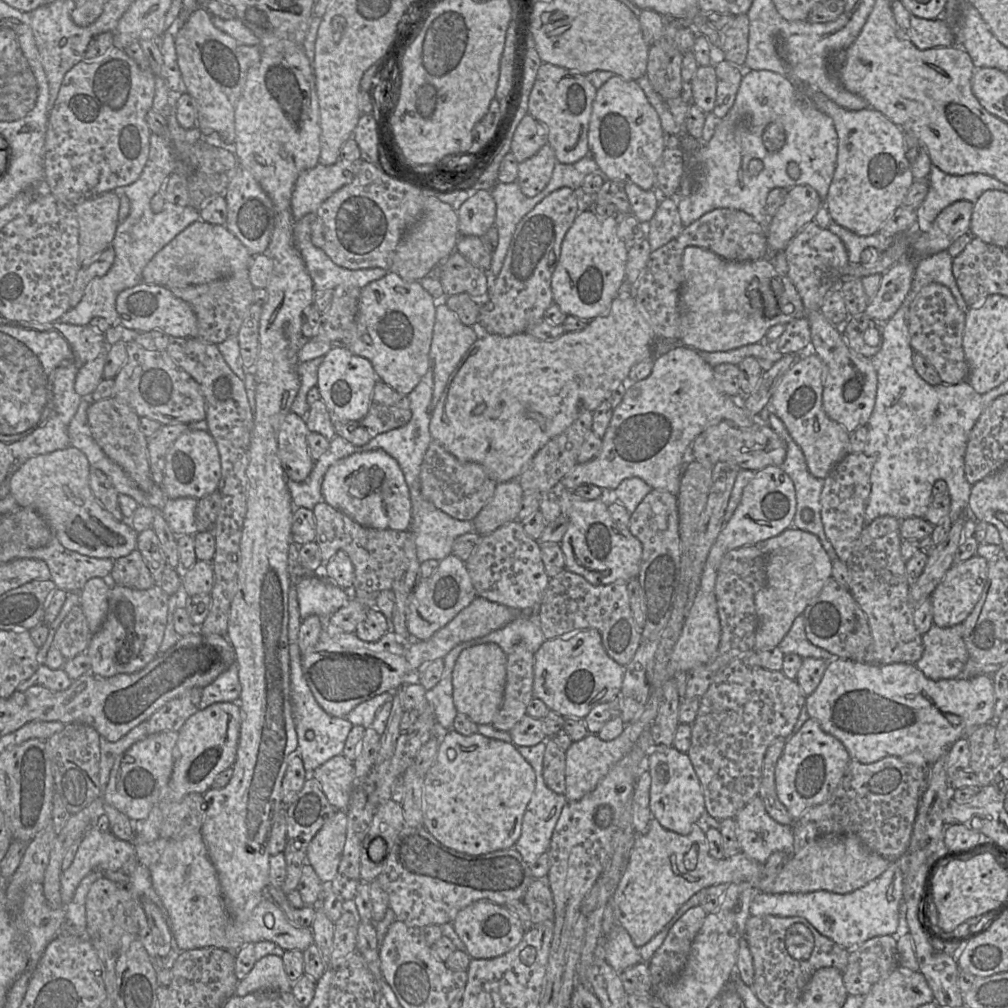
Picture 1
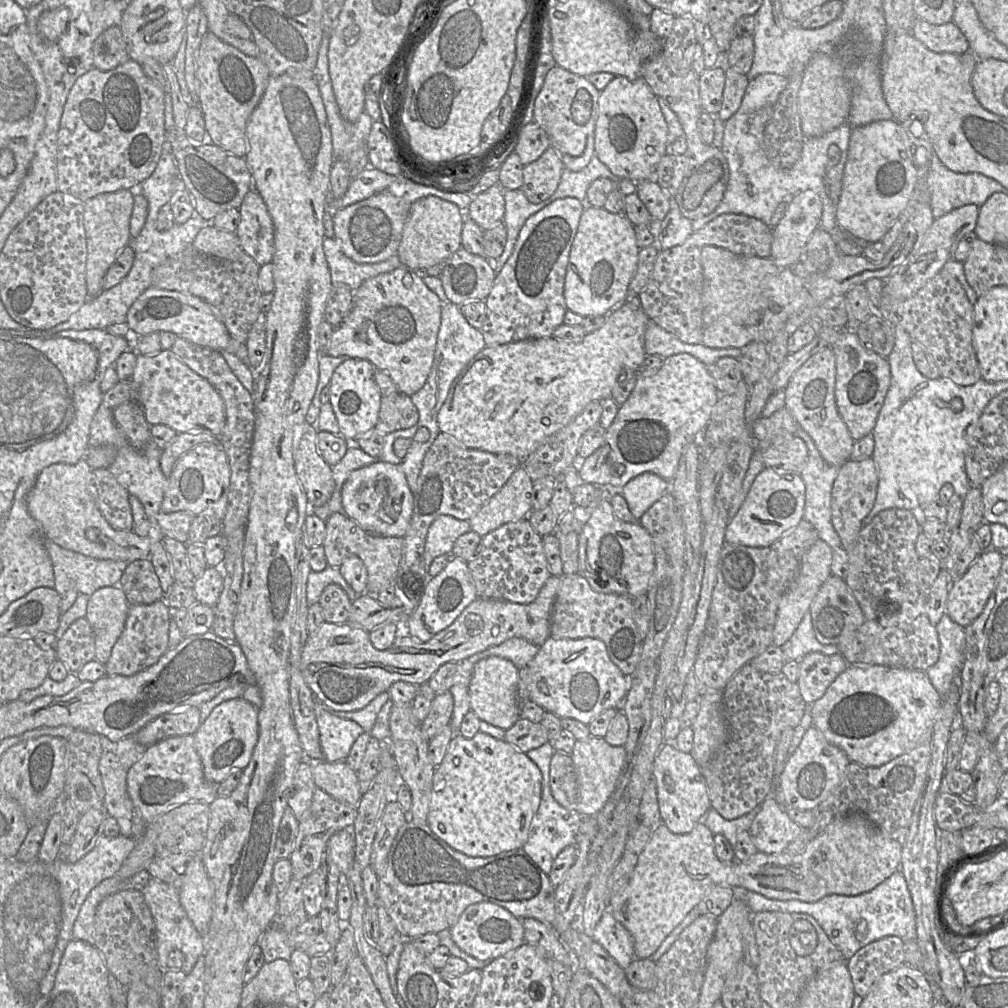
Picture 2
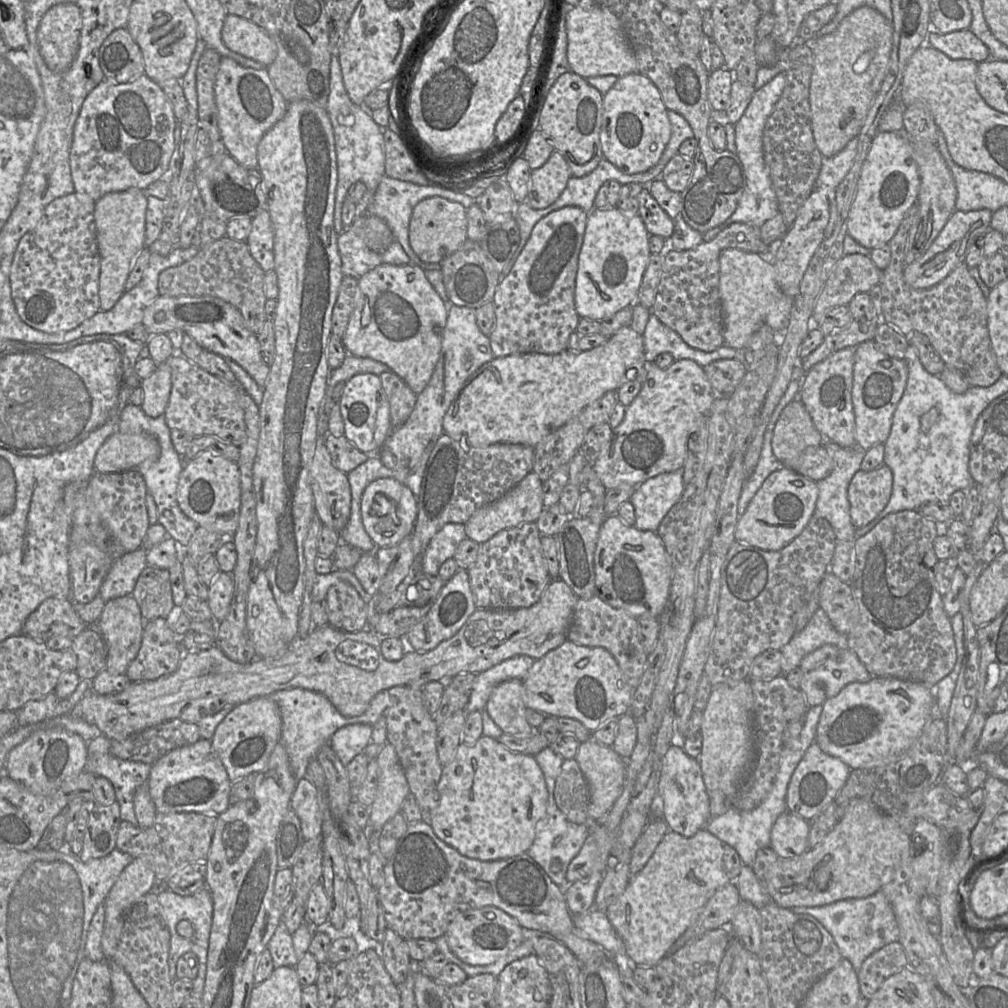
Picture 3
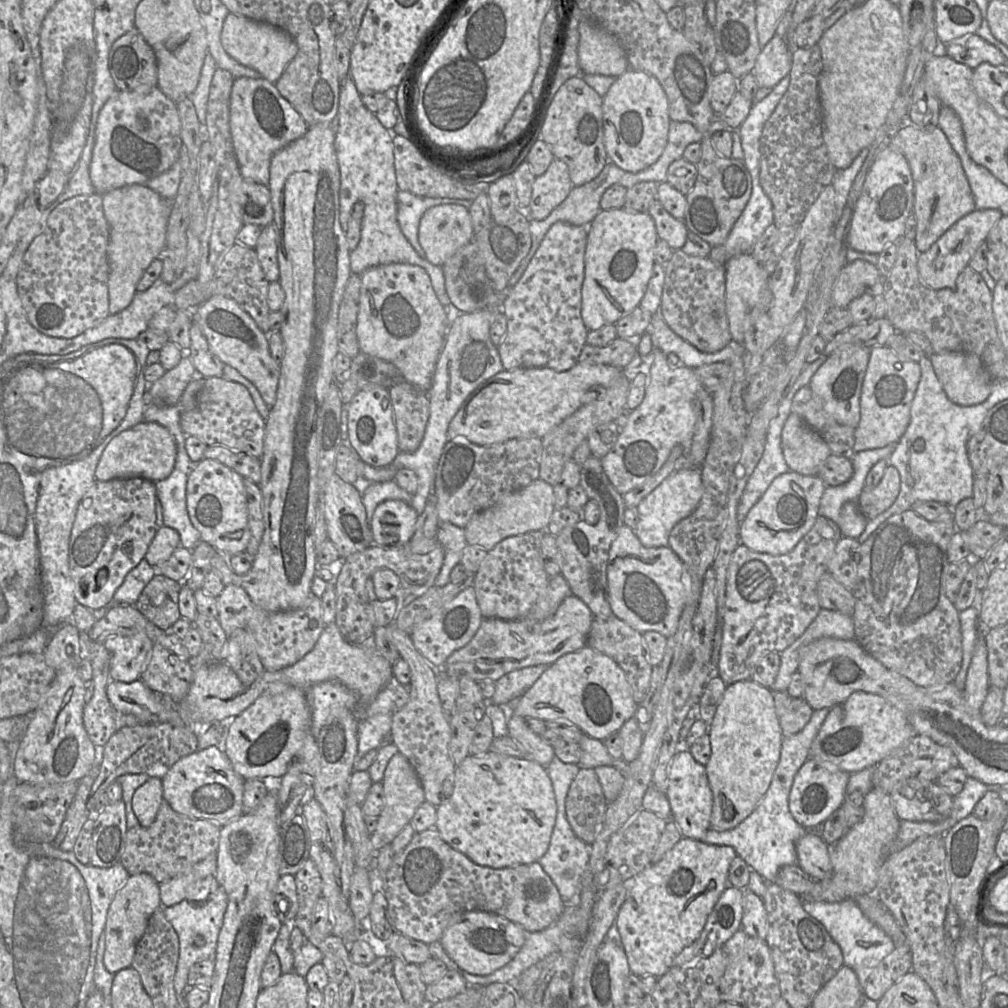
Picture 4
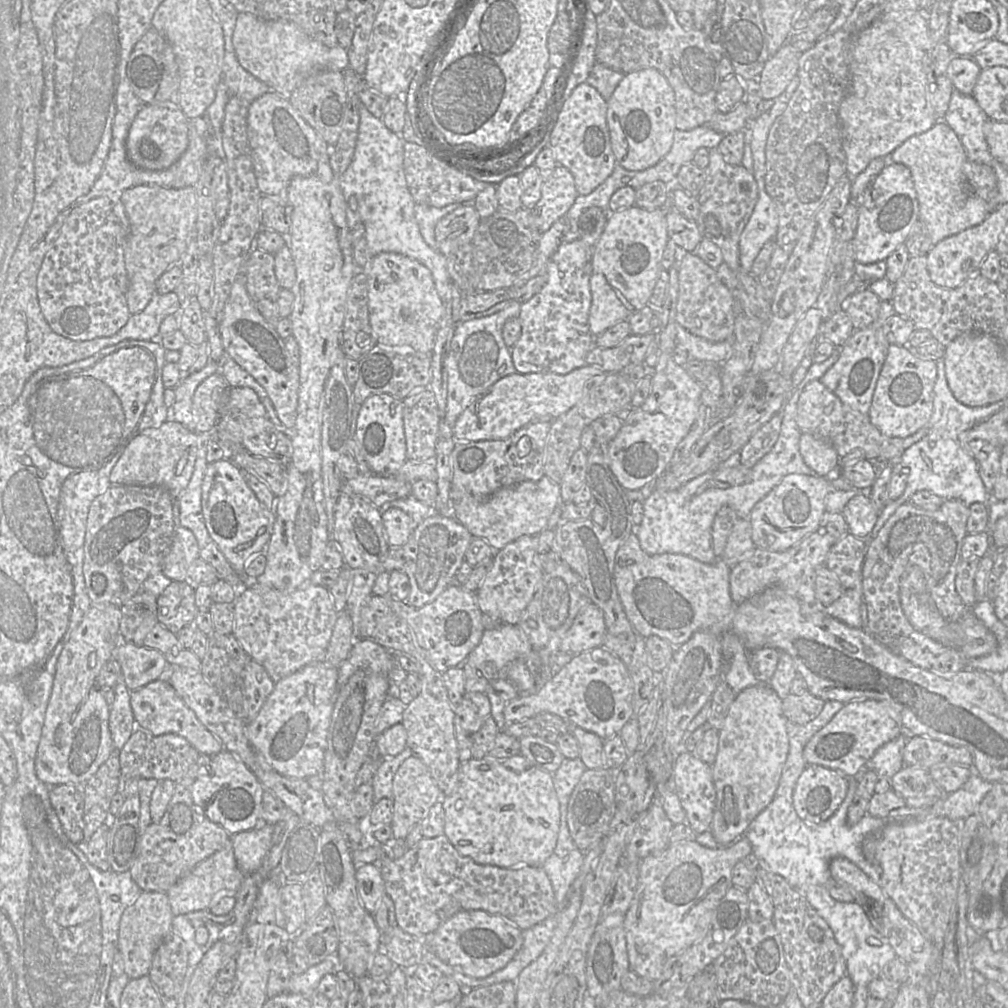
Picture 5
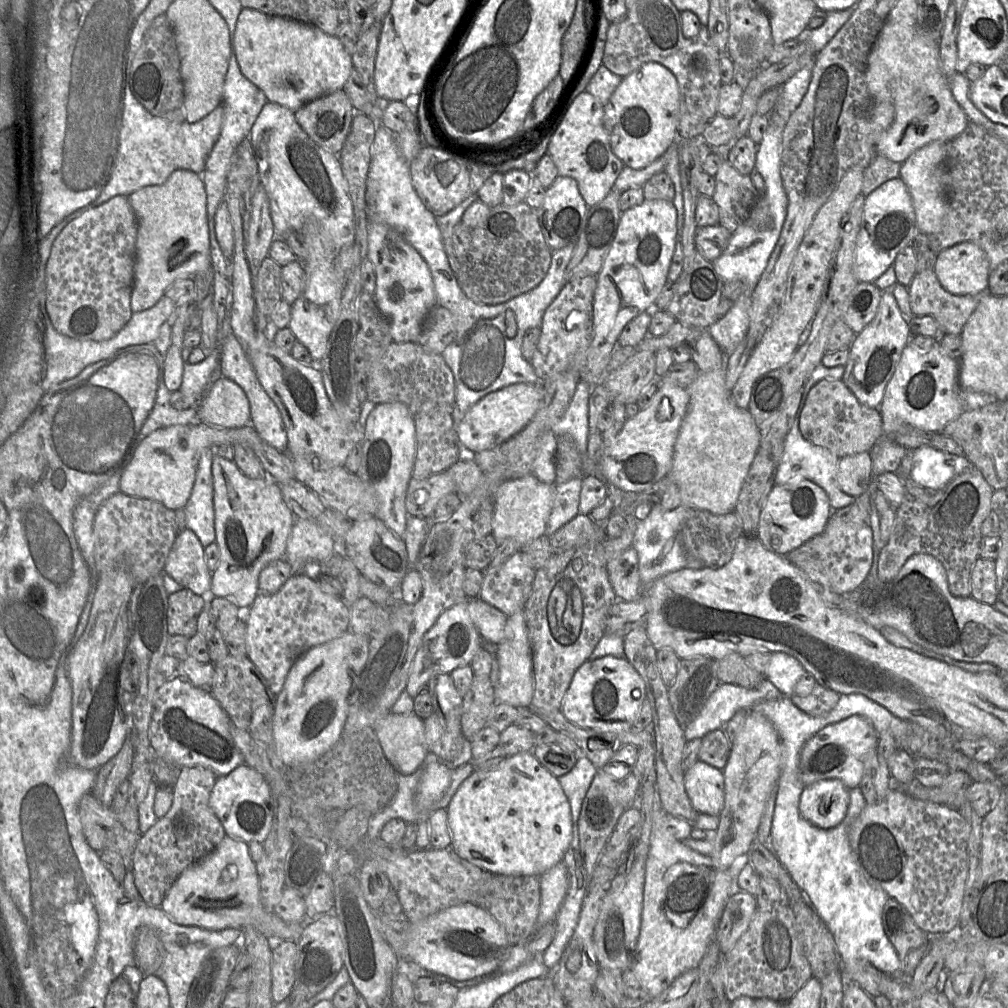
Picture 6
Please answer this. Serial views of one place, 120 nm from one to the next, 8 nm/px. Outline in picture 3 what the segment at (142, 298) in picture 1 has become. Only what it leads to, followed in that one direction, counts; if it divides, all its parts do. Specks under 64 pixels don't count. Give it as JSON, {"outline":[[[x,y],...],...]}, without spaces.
{"outline":[[[159,295],[145,308],[142,324],[150,335],[166,335],[174,329],[183,331],[203,348],[235,361],[247,371],[259,387],[264,388],[270,366],[261,357],[257,334],[246,327],[241,312],[230,303],[214,296]]]}

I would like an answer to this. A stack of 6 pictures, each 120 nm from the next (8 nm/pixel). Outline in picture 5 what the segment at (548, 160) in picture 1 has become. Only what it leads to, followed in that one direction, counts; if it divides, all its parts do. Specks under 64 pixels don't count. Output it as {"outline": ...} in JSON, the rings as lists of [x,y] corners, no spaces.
{"outline":[[[557,165],[549,177],[543,179],[541,197],[531,210],[535,224],[541,233],[567,213],[578,193],[571,172]]]}

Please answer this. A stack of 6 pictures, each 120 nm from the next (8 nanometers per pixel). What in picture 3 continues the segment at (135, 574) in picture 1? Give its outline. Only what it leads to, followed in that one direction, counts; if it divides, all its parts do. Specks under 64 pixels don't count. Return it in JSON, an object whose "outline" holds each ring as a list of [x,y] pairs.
{"outline":[[[150,565],[145,567],[137,579],[131,596],[138,604],[145,620],[153,620],[156,618],[167,619],[169,615],[175,615],[175,608],[179,608],[179,606],[176,606],[174,603],[169,572],[166,569],[160,569]]]}

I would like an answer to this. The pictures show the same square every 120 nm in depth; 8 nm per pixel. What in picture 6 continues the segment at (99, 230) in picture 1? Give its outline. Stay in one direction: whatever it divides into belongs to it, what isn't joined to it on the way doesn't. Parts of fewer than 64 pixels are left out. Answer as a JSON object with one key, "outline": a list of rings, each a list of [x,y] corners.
{"outline":[[[180,169],[164,184],[140,188],[127,199],[138,222],[131,293],[131,310],[137,313],[153,307],[175,280],[211,267],[207,196],[201,176]]]}

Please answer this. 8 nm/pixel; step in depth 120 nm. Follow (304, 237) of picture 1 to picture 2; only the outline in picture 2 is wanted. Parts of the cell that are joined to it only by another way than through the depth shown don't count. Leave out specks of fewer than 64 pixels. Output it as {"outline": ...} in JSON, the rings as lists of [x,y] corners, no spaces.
{"outline":[[[325,237],[323,248],[333,286],[346,284],[354,292],[369,278],[391,272],[402,265],[397,254],[379,263],[361,264],[354,262],[343,253],[341,245],[335,237]]]}

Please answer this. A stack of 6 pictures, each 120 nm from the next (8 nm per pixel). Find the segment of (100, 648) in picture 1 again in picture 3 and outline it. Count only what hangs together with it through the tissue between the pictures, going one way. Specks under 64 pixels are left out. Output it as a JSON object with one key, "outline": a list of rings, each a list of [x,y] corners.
{"outline":[[[165,618],[145,621],[139,652],[125,675],[131,682],[156,680],[173,673],[185,653]]]}

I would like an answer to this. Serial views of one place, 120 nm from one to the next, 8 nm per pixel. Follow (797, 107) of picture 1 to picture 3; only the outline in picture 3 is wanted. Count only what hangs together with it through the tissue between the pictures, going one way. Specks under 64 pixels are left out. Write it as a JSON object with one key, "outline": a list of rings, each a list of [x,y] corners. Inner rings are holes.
{"outline":[[[779,73],[768,83],[756,89],[740,120],[734,124],[736,155],[743,164],[746,175],[746,187],[738,206],[731,217],[725,222],[724,228],[732,223],[740,222],[754,227],[761,226],[778,212],[778,201],[764,160],[763,131],[766,121],[780,99],[786,85],[785,73]],[[858,137],[851,139],[838,154],[822,158],[822,165],[816,180],[815,190],[824,191],[830,208],[830,218],[824,231],[824,237],[829,238],[834,232],[838,218],[836,204],[836,189],[849,172],[857,153]]]}

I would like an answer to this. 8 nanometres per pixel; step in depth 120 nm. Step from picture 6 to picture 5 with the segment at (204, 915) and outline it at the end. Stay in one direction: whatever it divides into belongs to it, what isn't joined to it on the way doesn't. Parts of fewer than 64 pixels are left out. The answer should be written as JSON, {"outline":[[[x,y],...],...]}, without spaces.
{"outline":[[[228,844],[197,864],[169,888],[166,894],[173,916],[209,910],[211,899],[215,895],[235,897],[244,877],[245,874],[237,865],[232,846]]]}

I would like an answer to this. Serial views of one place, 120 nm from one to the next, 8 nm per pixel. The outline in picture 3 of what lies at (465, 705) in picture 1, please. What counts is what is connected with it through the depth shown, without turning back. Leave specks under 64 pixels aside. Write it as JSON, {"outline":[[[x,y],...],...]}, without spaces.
{"outline":[[[511,679],[495,686],[484,710],[503,733],[527,738],[538,730],[526,719],[523,680]]]}

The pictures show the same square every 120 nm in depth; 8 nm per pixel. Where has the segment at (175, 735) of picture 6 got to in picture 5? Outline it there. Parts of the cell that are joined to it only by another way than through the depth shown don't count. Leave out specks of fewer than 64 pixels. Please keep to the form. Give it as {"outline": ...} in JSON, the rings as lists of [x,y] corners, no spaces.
{"outline":[[[159,678],[131,691],[130,704],[137,727],[152,735],[177,734],[187,739],[201,754],[210,757],[224,749],[221,741],[199,721],[194,711],[185,704],[164,678]]]}

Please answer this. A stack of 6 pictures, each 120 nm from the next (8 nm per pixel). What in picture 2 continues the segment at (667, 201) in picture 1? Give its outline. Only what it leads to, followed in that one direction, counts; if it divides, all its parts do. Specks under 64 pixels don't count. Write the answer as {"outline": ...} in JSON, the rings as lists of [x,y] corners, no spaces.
{"outline":[[[672,199],[672,208],[660,222],[660,247],[665,250],[683,244],[693,233],[691,223],[691,220],[682,215]]]}

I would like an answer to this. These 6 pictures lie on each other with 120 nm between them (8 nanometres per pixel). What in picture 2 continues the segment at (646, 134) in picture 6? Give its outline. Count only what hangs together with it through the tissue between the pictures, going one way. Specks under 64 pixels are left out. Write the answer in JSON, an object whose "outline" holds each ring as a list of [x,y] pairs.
{"outline":[[[615,76],[600,91],[594,132],[595,156],[618,178],[633,182],[653,179],[660,160],[667,153],[667,135],[668,126],[661,111],[658,97],[642,77],[637,80],[629,80],[624,76]]]}

